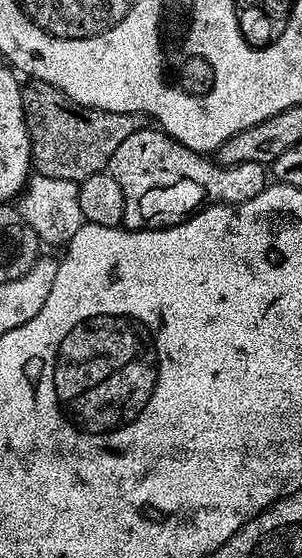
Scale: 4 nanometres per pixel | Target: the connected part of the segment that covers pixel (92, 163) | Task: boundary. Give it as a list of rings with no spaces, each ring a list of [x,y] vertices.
[[[29,79],[27,83],[20,89],[22,114],[32,143],[32,163],[41,176],[77,182],[90,178],[90,174],[98,174],[111,165],[114,150],[118,150],[130,134],[146,127],[141,113],[88,108],[74,103],[62,90],[46,82]]]

